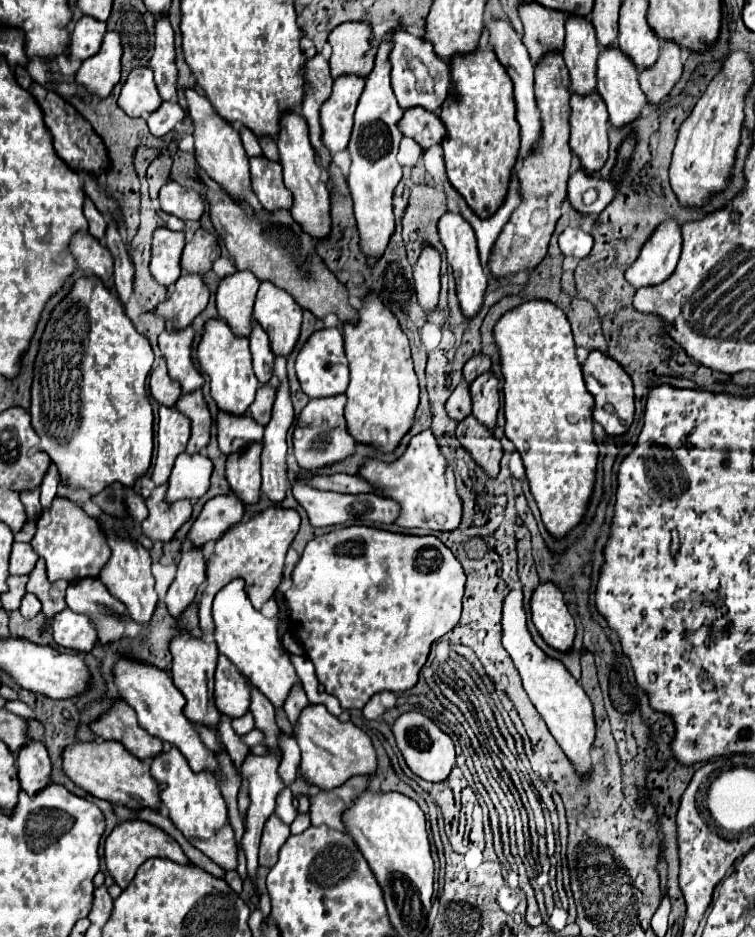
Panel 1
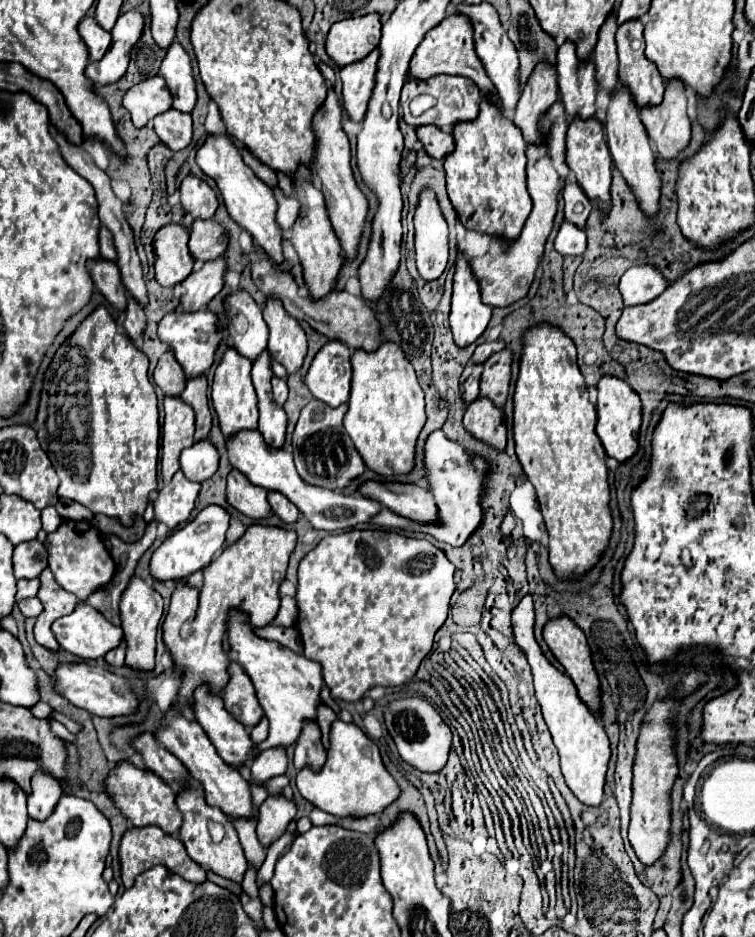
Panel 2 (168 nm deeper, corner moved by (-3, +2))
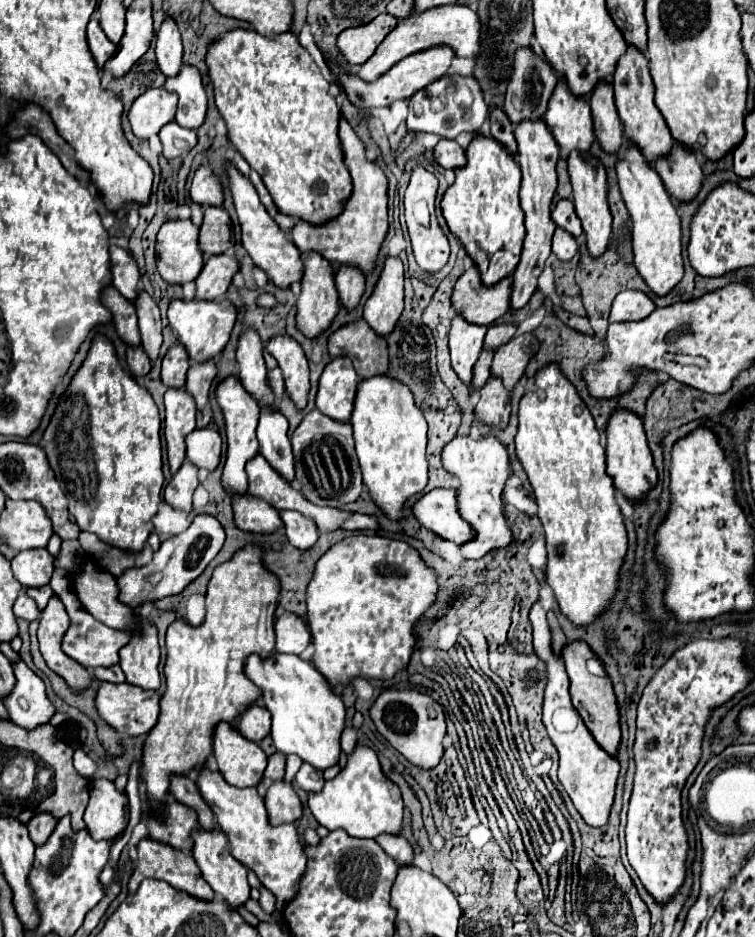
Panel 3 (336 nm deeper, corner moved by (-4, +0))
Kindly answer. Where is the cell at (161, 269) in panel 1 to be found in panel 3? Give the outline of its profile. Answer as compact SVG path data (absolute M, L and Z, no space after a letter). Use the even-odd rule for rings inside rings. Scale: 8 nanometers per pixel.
M192 220L162 224L156 242L156 268L168 284L186 284L198 278L204 256L198 248L198 226Z

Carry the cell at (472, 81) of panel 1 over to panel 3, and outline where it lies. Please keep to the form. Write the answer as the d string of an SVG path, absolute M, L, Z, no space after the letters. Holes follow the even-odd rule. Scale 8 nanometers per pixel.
M474 136L466 148L466 166L456 170L456 182L442 198L442 214L448 230L462 242L466 254L478 266L484 286L494 286L510 276L524 242L524 214L520 208L520 170L514 156L494 138Z

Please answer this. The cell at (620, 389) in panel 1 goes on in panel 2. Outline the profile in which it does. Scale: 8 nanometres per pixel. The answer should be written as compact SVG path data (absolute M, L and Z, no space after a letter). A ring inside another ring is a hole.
M601 376L597 382L599 398L597 398L597 436L603 442L603 448L609 456L617 458L619 462L627 460L637 452L639 446L639 428L641 428L641 400L637 392L617 376Z

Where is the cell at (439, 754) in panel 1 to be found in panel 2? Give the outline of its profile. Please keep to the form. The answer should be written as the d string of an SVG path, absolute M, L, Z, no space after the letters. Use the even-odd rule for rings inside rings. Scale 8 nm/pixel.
M401 698L393 700L385 710L385 724L391 738L397 744L401 758L421 772L439 772L449 758L451 730L441 720L437 710L425 698Z

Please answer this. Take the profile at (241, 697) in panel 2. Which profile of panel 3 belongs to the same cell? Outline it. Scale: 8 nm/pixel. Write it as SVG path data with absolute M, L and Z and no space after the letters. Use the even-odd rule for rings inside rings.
M252 704L238 718L238 732L250 742L260 742L270 732L270 712L262 704Z

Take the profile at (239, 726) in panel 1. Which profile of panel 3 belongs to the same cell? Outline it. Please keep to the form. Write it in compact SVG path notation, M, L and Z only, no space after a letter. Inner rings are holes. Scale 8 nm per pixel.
M256 654L246 662L246 676L262 690L264 706L272 714L272 740L278 752L296 754L318 770L338 764L340 734L346 726L346 708L322 674L308 662L292 654L272 654L268 660Z

